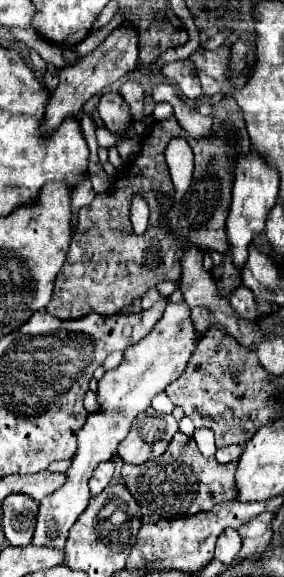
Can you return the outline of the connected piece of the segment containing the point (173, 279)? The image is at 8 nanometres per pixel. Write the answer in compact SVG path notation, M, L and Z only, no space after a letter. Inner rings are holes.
M176 117L164 119L164 121L156 121L148 133L142 137L142 149L136 155L136 159L128 165L122 167L122 171L116 177L118 187L106 191L106 193L98 193L94 197L94 201L86 207L80 209L78 213L78 227L74 231L72 243L70 243L70 253L66 257L64 267L60 269L58 277L56 277L56 287L50 299L50 305L46 305L46 311L58 319L82 319L90 313L98 313L98 315L114 315L120 313L122 307L130 305L134 299L140 299L146 295L146 291L150 287L156 287L162 281L170 281L170 283L180 283L182 279L182 255L186 253L188 247L198 247L200 251L218 251L218 253L226 253L228 251L228 239L226 239L226 217L228 217L228 209L230 209L230 193L232 193L232 181L234 181L234 167L236 167L236 159L228 159L230 151L228 147L228 139L226 133L222 131L220 137L214 135L210 139L190 139L188 133L178 125ZM172 137L184 137L188 143L192 143L192 151L194 151L194 179L190 189L186 191L186 195L182 199L174 199L174 187L170 181L170 173L168 173L168 165L164 161L164 149L168 145L168 141ZM134 193L144 195L144 199L150 205L150 221L148 221L148 229L142 235L136 235L132 231L132 223L130 223L130 199ZM160 197L168 197L172 199L172 205L166 207L164 211L164 201ZM172 217L180 217L186 219L184 227L170 227L170 219Z

